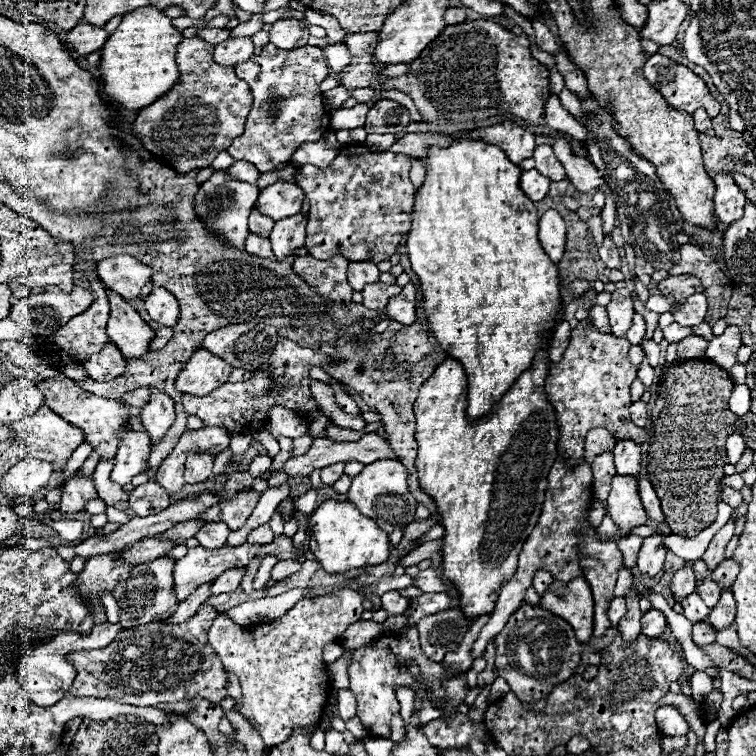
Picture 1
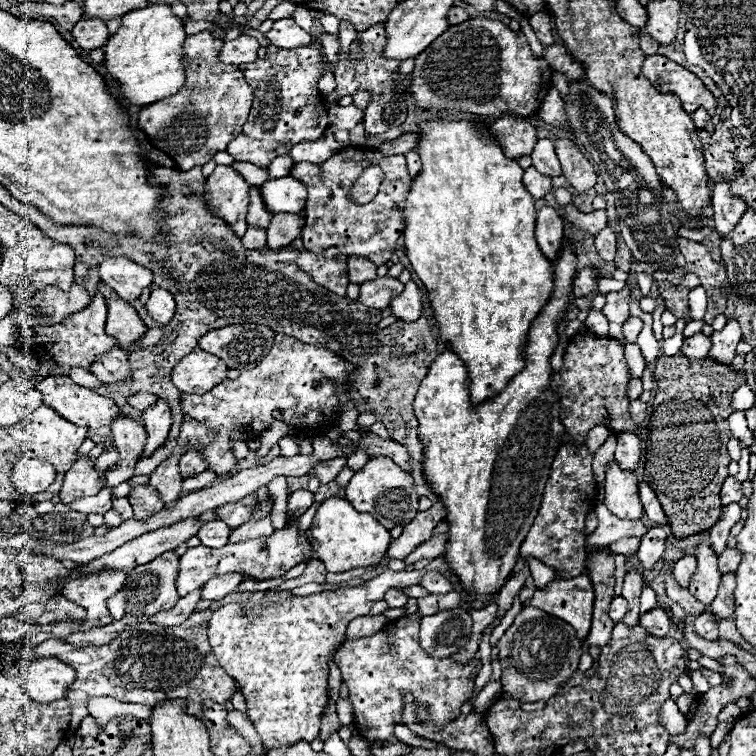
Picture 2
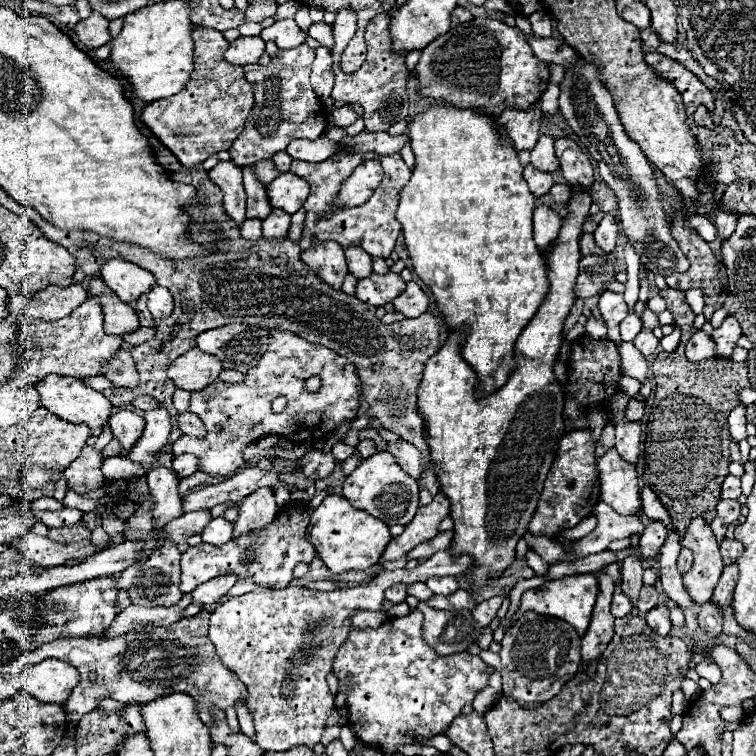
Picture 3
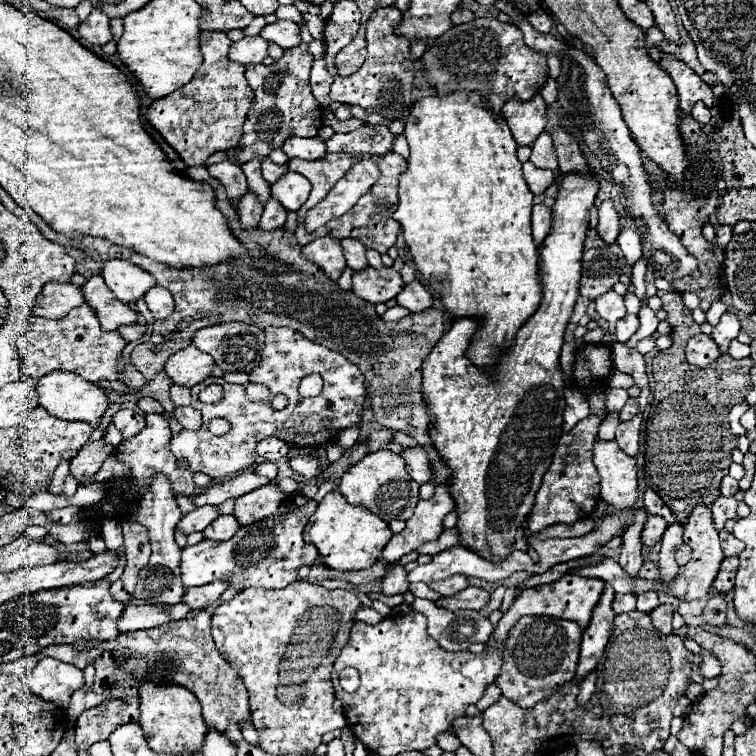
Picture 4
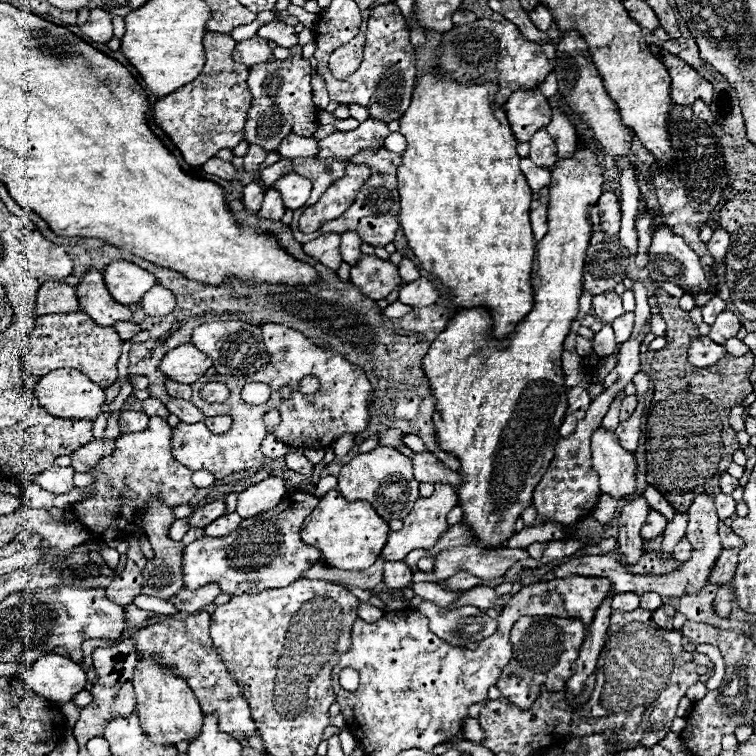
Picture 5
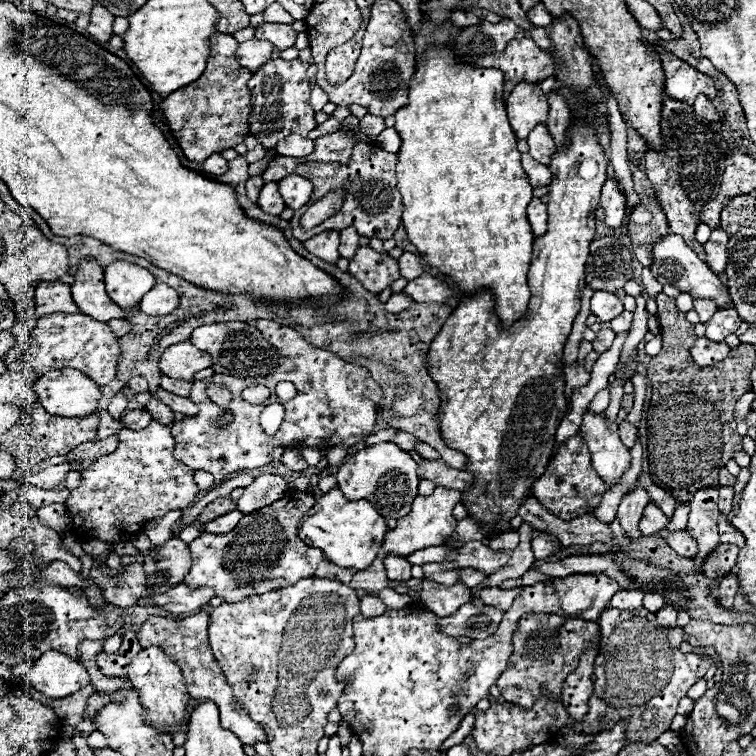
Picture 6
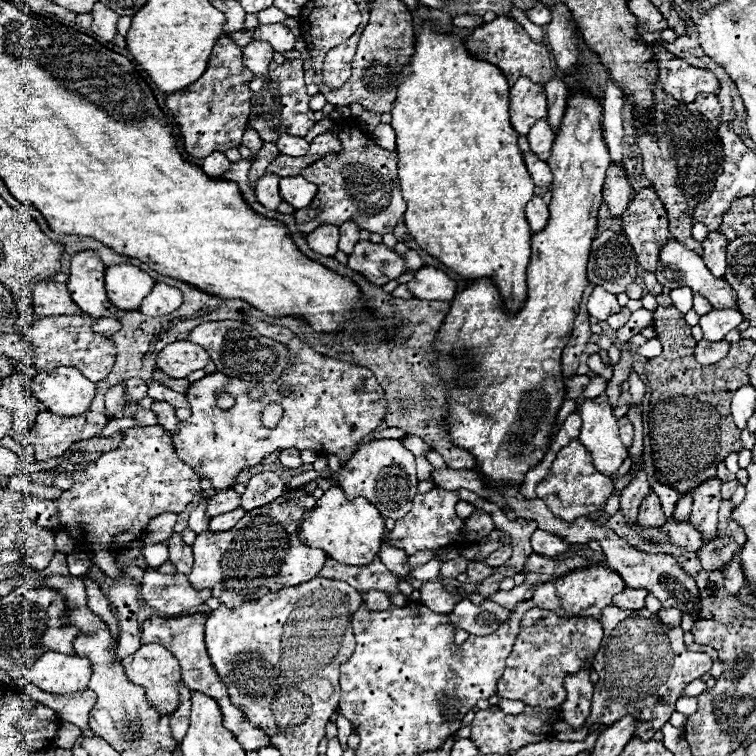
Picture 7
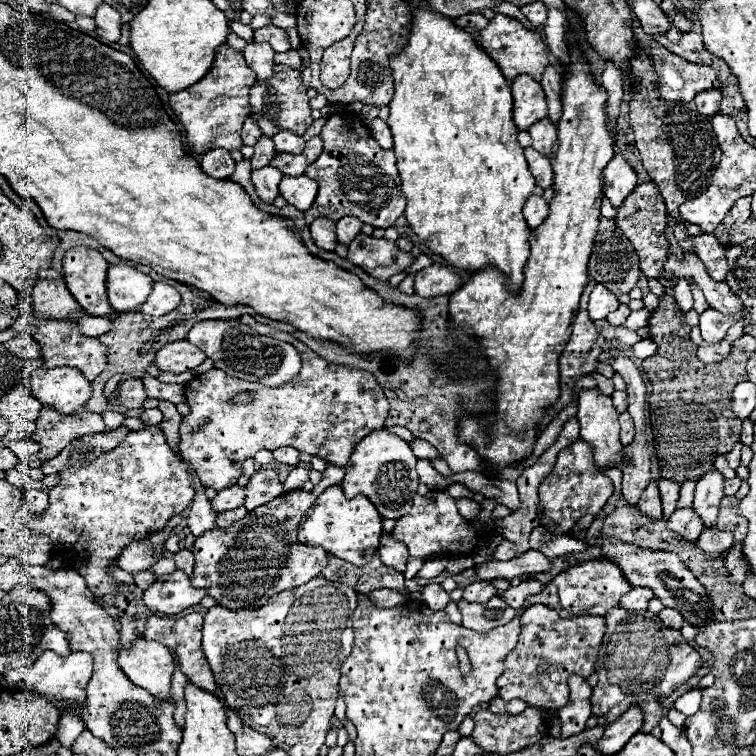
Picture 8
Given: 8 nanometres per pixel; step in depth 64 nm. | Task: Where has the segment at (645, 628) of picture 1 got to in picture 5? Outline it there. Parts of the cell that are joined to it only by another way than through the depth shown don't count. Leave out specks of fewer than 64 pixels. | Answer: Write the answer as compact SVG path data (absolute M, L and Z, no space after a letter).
M664 604L664 606L660 606L658 610L652 612L652 618L654 618L654 622L656 622L660 628L672 628L674 614L676 614L676 608Z

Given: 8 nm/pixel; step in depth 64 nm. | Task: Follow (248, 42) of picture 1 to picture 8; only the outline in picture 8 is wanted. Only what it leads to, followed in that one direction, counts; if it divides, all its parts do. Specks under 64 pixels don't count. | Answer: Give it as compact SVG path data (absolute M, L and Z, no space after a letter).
M252 42L244 48L242 54L246 58L246 64L256 72L260 80L274 76L274 54L276 52L270 48L270 44Z

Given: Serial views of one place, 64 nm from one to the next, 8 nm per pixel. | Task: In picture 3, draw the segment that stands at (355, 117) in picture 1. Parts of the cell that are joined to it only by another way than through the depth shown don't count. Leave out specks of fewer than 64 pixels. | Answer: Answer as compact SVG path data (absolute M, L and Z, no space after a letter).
M332 106L330 116L332 116L332 120L334 120L336 126L350 126L358 118L350 106L342 106L342 108L334 108Z

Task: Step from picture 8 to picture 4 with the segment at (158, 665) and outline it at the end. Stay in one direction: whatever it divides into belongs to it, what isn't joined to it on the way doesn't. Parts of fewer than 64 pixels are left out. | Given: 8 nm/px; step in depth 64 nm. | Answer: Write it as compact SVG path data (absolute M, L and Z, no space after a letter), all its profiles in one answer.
M146 678L138 682L136 688L140 694L140 726L150 748L154 748L156 752L174 754L182 754L182 748L186 748L186 752L192 754L202 746L206 724L200 714L200 704L188 688L182 688L178 684L156 684L148 682Z

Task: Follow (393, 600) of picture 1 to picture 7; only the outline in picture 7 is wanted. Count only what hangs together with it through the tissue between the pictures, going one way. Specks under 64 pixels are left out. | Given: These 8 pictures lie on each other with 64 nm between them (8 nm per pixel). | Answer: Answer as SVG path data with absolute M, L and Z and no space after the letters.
M382 542L378 556L380 556L382 564L386 564L386 568L390 568L390 572L394 572L400 578L406 578L408 576L410 566L408 566L408 554L404 550L394 548L392 544Z

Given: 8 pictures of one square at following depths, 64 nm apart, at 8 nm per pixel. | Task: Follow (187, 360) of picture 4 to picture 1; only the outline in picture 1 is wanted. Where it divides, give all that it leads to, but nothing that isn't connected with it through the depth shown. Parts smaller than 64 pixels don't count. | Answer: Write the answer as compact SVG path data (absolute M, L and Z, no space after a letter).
M198 348L184 364L182 372L178 372L174 386L184 394L206 396L206 392L222 386L232 370L234 368L226 360L210 354L204 348Z

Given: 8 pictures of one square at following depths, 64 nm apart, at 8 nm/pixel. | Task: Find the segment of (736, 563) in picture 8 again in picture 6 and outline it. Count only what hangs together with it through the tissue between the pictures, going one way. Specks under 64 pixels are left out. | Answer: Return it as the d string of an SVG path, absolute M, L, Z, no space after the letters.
M732 570L730 574L726 574L722 580L720 580L720 600L722 600L722 606L732 606L734 602L734 596L738 594L740 586L738 586L738 576L736 572Z

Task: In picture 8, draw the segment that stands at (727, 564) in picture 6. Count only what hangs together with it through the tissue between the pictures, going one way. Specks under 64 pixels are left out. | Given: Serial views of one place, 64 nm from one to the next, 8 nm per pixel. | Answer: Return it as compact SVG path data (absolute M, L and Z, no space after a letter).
M704 528L702 534L698 536L698 546L702 546L708 556L712 554L726 556L726 552L730 550L730 544L734 544L734 536L718 528Z

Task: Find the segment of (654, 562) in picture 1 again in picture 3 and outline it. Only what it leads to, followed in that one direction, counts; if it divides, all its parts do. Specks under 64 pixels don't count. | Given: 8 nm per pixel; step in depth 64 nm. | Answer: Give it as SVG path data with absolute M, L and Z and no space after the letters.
M660 520L650 522L644 528L642 536L640 536L640 556L642 558L656 556L660 552L660 548L662 548L664 540L666 540L666 532L668 532L668 528Z

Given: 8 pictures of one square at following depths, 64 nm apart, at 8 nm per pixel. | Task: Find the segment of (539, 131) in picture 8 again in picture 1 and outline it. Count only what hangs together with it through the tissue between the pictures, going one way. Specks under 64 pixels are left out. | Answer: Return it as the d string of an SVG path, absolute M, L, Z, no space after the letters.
M540 144L540 146L536 146L532 158L536 160L536 170L542 172L544 176L548 176L550 180L558 182L558 180L564 178L564 168L562 168L562 164L556 160L556 156L554 156L550 144Z

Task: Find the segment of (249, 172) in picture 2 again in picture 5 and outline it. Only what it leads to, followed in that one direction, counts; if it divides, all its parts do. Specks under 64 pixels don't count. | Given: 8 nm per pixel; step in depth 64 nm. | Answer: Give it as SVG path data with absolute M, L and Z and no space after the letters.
M282 158L282 160L274 162L272 166L268 166L268 168L264 170L262 176L260 176L260 180L262 180L266 186L272 186L276 180L280 180L282 176L286 176L286 174L290 174L290 172L292 172L292 160Z

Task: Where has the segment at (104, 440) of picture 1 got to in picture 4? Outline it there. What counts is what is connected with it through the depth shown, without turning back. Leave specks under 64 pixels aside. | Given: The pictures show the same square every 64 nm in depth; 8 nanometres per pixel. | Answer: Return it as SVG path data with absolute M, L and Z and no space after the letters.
M54 370L54 372L46 374L46 376L42 376L40 382L36 384L36 388L38 388L40 406L46 408L52 416L62 418L62 420L80 420L80 422L88 422L92 426L98 426L102 414L106 412L106 408L110 404L102 388L98 388L96 384L84 380L76 372Z

